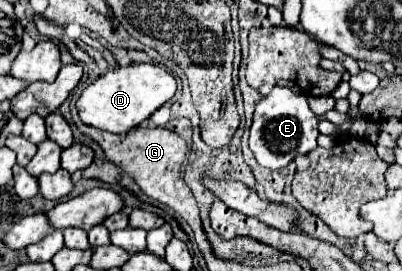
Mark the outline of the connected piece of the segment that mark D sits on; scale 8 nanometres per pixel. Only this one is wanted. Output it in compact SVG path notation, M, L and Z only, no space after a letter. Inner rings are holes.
M133 63L129 67L117 67L115 71L109 71L91 83L77 99L77 111L85 125L121 135L133 127L139 127L163 103L167 103L175 95L175 87L175 77L165 67Z

